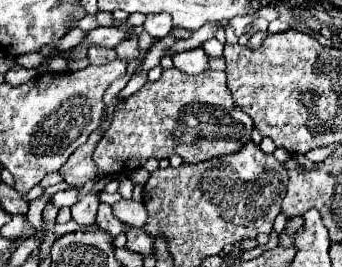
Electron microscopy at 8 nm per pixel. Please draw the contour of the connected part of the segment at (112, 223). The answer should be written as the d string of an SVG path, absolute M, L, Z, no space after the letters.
M101 203L99 205L99 213L97 213L97 227L107 231L107 233L111 233L113 237L117 237L121 233L121 229L123 229L123 223L111 213L109 205Z

